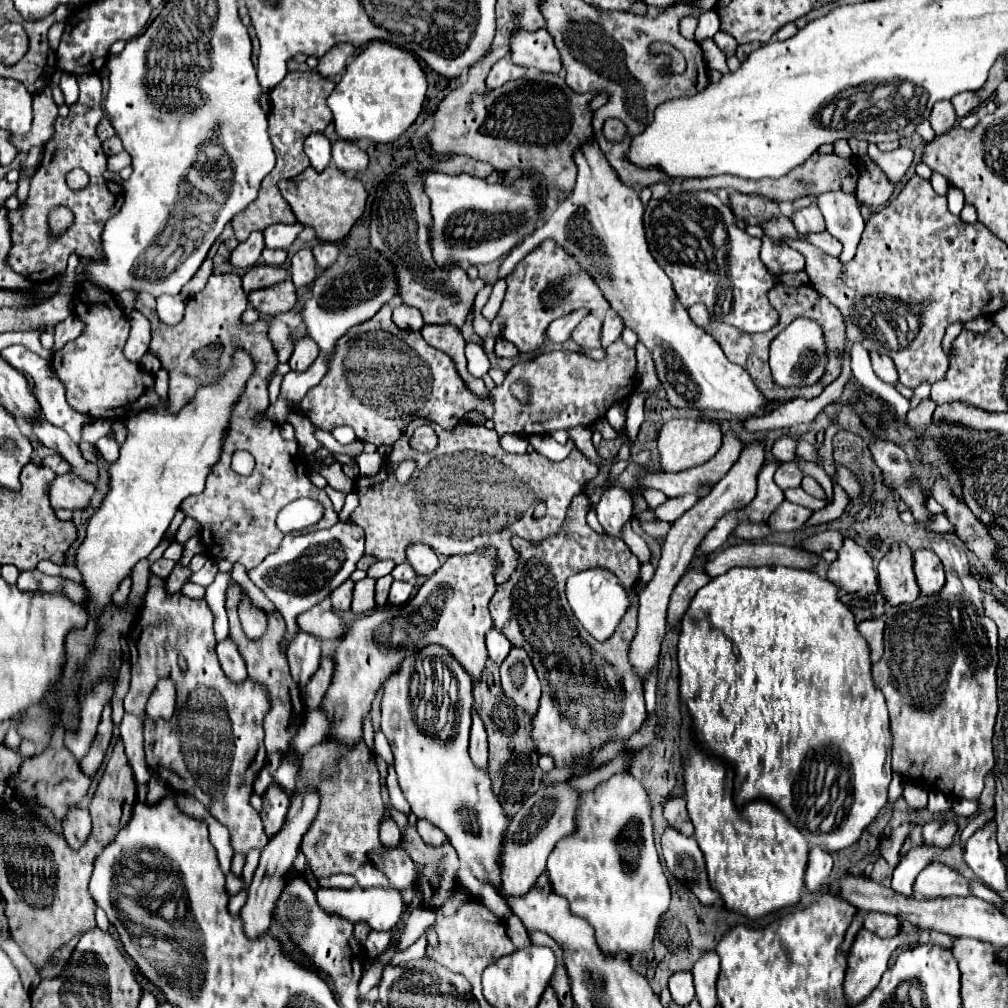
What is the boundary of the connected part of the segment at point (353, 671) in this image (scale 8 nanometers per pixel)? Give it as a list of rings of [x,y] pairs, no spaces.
[[[469,553],[469,555],[453,555],[449,557],[441,569],[437,569],[417,591],[417,595],[405,603],[403,607],[389,607],[389,609],[377,609],[371,615],[359,617],[351,623],[351,627],[343,633],[343,637],[337,641],[337,649],[333,653],[335,661],[335,673],[333,681],[323,697],[323,711],[329,721],[329,735],[325,735],[323,741],[335,739],[341,747],[357,745],[363,739],[363,719],[371,709],[371,703],[375,699],[377,689],[383,685],[383,681],[397,671],[401,659],[411,653],[413,649],[421,649],[425,645],[437,643],[445,649],[453,651],[453,657],[463,663],[465,671],[477,681],[481,677],[481,671],[487,663],[487,649],[485,649],[485,633],[493,627],[491,615],[489,615],[489,601],[497,589],[495,583],[495,561],[487,553]]]

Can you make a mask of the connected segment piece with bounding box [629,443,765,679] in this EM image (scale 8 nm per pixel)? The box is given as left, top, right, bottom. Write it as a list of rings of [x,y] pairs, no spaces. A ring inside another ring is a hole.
[[[749,443],[747,447],[743,447],[741,457],[729,469],[729,473],[719,483],[715,483],[711,487],[709,495],[705,495],[689,511],[685,511],[673,523],[671,531],[667,533],[665,543],[663,543],[663,551],[661,551],[661,561],[659,561],[659,567],[655,571],[655,577],[649,581],[649,585],[645,587],[645,591],[639,593],[639,627],[637,627],[637,635],[635,635],[633,643],[631,643],[629,659],[631,659],[633,669],[637,671],[637,675],[641,679],[645,679],[647,671],[659,659],[659,649],[661,649],[661,641],[663,641],[663,635],[665,635],[667,603],[669,603],[669,595],[671,595],[673,587],[685,575],[685,571],[689,569],[689,565],[693,563],[693,555],[695,555],[699,543],[709,533],[709,529],[713,529],[715,523],[725,513],[729,513],[733,509],[739,509],[739,507],[745,507],[747,503],[751,503],[751,499],[755,495],[755,489],[757,489],[757,473],[763,467],[763,459],[765,459],[765,447],[763,447],[763,443]]]

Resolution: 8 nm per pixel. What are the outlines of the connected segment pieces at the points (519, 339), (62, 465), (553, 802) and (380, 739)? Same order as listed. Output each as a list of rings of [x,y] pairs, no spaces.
[[[545,241],[521,259],[507,277],[507,293],[497,317],[491,321],[491,331],[495,337],[511,341],[521,353],[533,353],[545,345],[547,327],[555,319],[583,307],[595,313],[599,309],[609,309],[609,303],[601,291],[597,291],[593,279],[589,279],[589,275],[569,253],[553,241]]]
[[[53,453],[53,455],[47,455],[45,459],[43,459],[43,463],[41,465],[45,465],[45,467],[49,467],[49,469],[53,469],[57,475],[61,475],[61,473],[67,473],[69,471],[69,465],[57,455],[57,453]]]
[[[555,783],[549,787],[541,787],[533,793],[523,807],[511,817],[511,823],[503,835],[501,847],[501,883],[497,891],[507,897],[521,897],[533,885],[535,879],[543,873],[549,853],[555,849],[555,843],[573,831],[573,815],[577,809],[577,793],[567,787],[567,783]]]
[[[377,731],[375,733],[375,749],[377,749],[377,753],[389,763],[389,765],[393,765],[393,753],[391,753],[391,745],[389,745],[389,741],[385,739],[385,735],[381,733],[381,731]]]

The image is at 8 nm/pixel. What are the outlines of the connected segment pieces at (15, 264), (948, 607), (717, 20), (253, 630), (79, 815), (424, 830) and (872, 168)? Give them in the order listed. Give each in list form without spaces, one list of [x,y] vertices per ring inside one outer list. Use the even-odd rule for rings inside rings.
[[[79,75],[77,83],[79,99],[69,107],[69,115],[65,119],[57,117],[53,123],[55,133],[43,147],[43,161],[31,179],[31,191],[23,211],[9,211],[9,221],[13,223],[13,245],[7,261],[13,271],[37,283],[51,281],[55,275],[63,273],[71,251],[75,251],[79,257],[101,259],[99,239],[103,225],[123,205],[123,197],[117,197],[109,189],[103,175],[107,171],[107,155],[95,133],[99,121],[103,119],[101,79],[99,75]],[[77,167],[87,171],[89,185],[81,191],[71,191],[65,183],[65,175]],[[53,205],[65,205],[75,217],[73,225],[59,237],[53,237],[49,229],[49,213]]]
[[[945,539],[931,541],[931,549],[945,565],[947,583],[937,595],[887,607],[883,615],[885,653],[871,665],[871,673],[889,709],[893,771],[927,791],[943,793],[947,799],[977,801],[983,791],[985,775],[995,763],[991,739],[997,715],[997,625],[983,613],[983,591],[971,575],[965,551],[949,545]]]
[[[715,9],[707,11],[707,13],[701,13],[699,15],[699,25],[697,25],[697,43],[705,37],[713,37],[721,27],[721,17],[717,15]]]
[[[243,589],[241,603],[239,603],[239,619],[241,619],[243,631],[249,639],[257,639],[267,631],[267,623],[269,623],[267,613],[253,605],[253,601],[245,589]]]
[[[69,807],[67,815],[61,819],[63,835],[73,849],[81,849],[91,833],[91,817],[85,807]]]
[[[419,819],[419,821],[417,821],[417,831],[419,831],[421,839],[423,839],[427,845],[431,845],[431,847],[441,847],[443,843],[449,843],[447,835],[445,835],[439,827],[435,827],[433,823],[429,823],[429,821],[425,821],[425,819]]]
[[[867,155],[861,157],[861,179],[857,185],[857,201],[865,207],[881,207],[891,197],[893,185],[883,171],[871,163]]]

